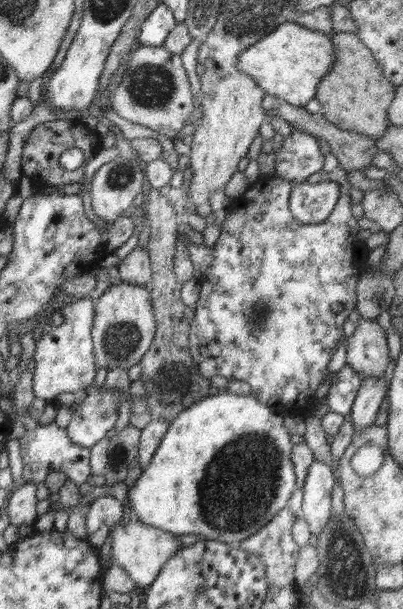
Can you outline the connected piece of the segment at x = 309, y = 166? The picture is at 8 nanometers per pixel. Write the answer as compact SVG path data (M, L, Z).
M293 130L290 136L284 138L283 146L274 157L274 170L276 176L292 182L293 185L311 181L311 178L323 171L324 156L321 155L319 140L309 134Z

